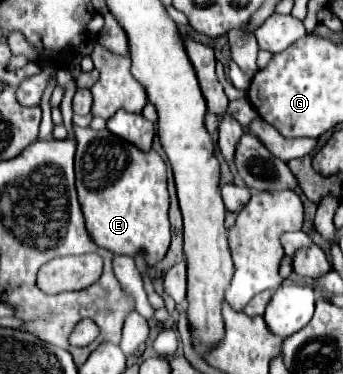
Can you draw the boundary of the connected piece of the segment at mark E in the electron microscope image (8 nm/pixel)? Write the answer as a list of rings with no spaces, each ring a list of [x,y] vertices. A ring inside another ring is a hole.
[[[73,124],[77,154],[75,154],[75,176],[77,176],[77,194],[81,212],[85,216],[85,226],[91,240],[115,254],[143,254],[147,266],[155,266],[165,258],[171,244],[171,226],[167,218],[169,210],[169,192],[167,192],[167,166],[163,158],[155,152],[141,152],[133,144],[117,138],[109,130],[89,130]]]

